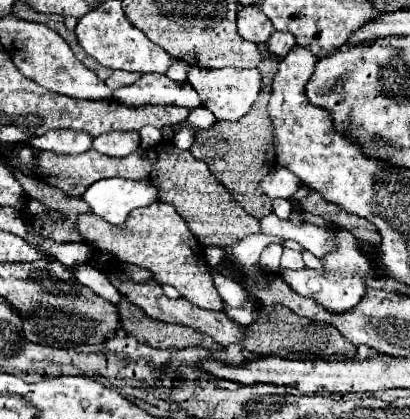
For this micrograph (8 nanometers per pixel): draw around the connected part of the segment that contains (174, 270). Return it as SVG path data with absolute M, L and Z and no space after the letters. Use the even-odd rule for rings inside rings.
M154 202L150 206L144 208L136 208L124 224L114 226L108 224L106 220L102 220L96 214L82 214L76 220L78 224L78 232L82 234L82 238L86 242L90 242L94 248L104 248L94 254L95 259L105 262L117 261L113 254L116 254L122 262L130 262L142 268L148 268L156 282L160 284L170 284L174 286L182 298L186 298L188 302L192 302L198 308L206 308L206 310L222 310L224 302L214 286L212 280L212 272L208 266L218 266L226 254L222 248L218 246L206 246L202 252L200 242L196 240L196 236L188 230L184 218L180 218L180 214L166 202Z

